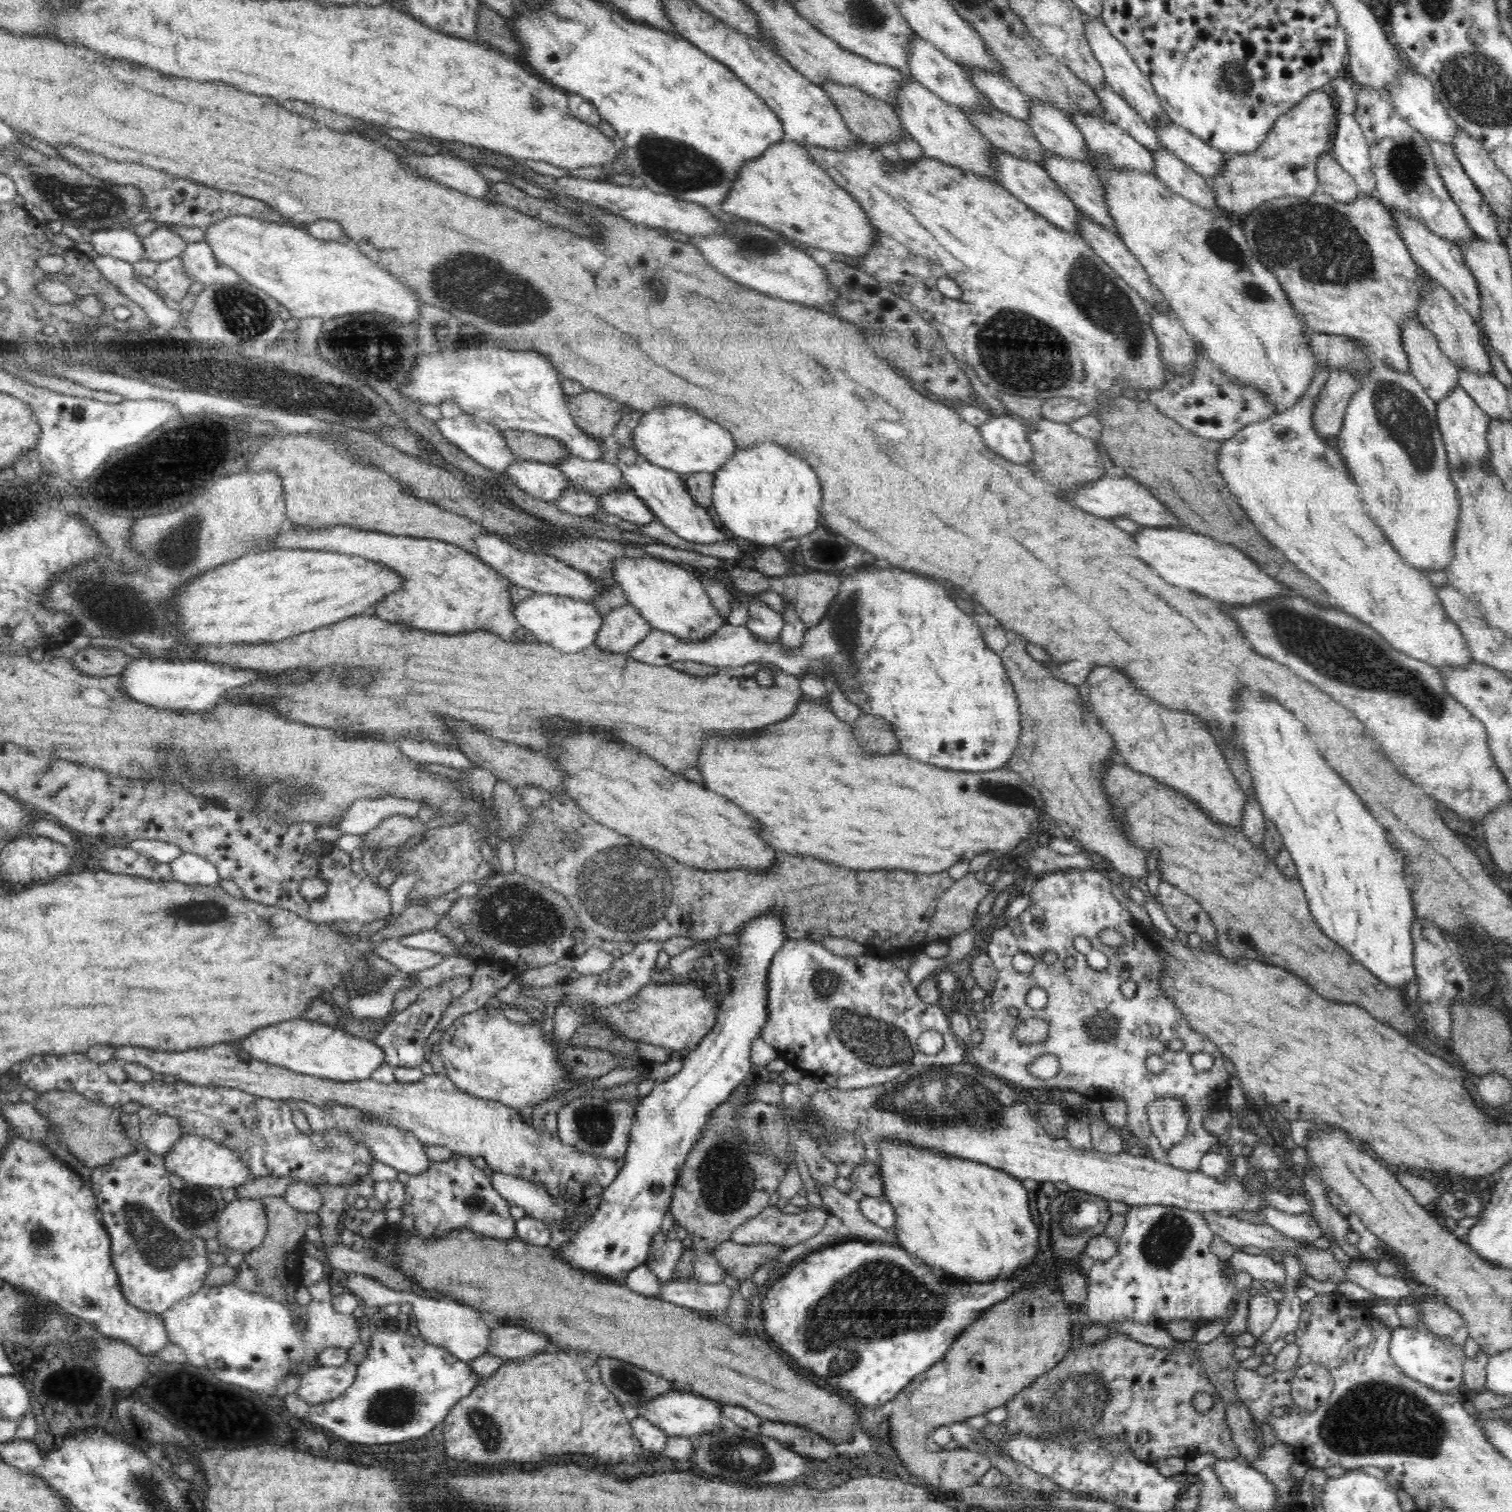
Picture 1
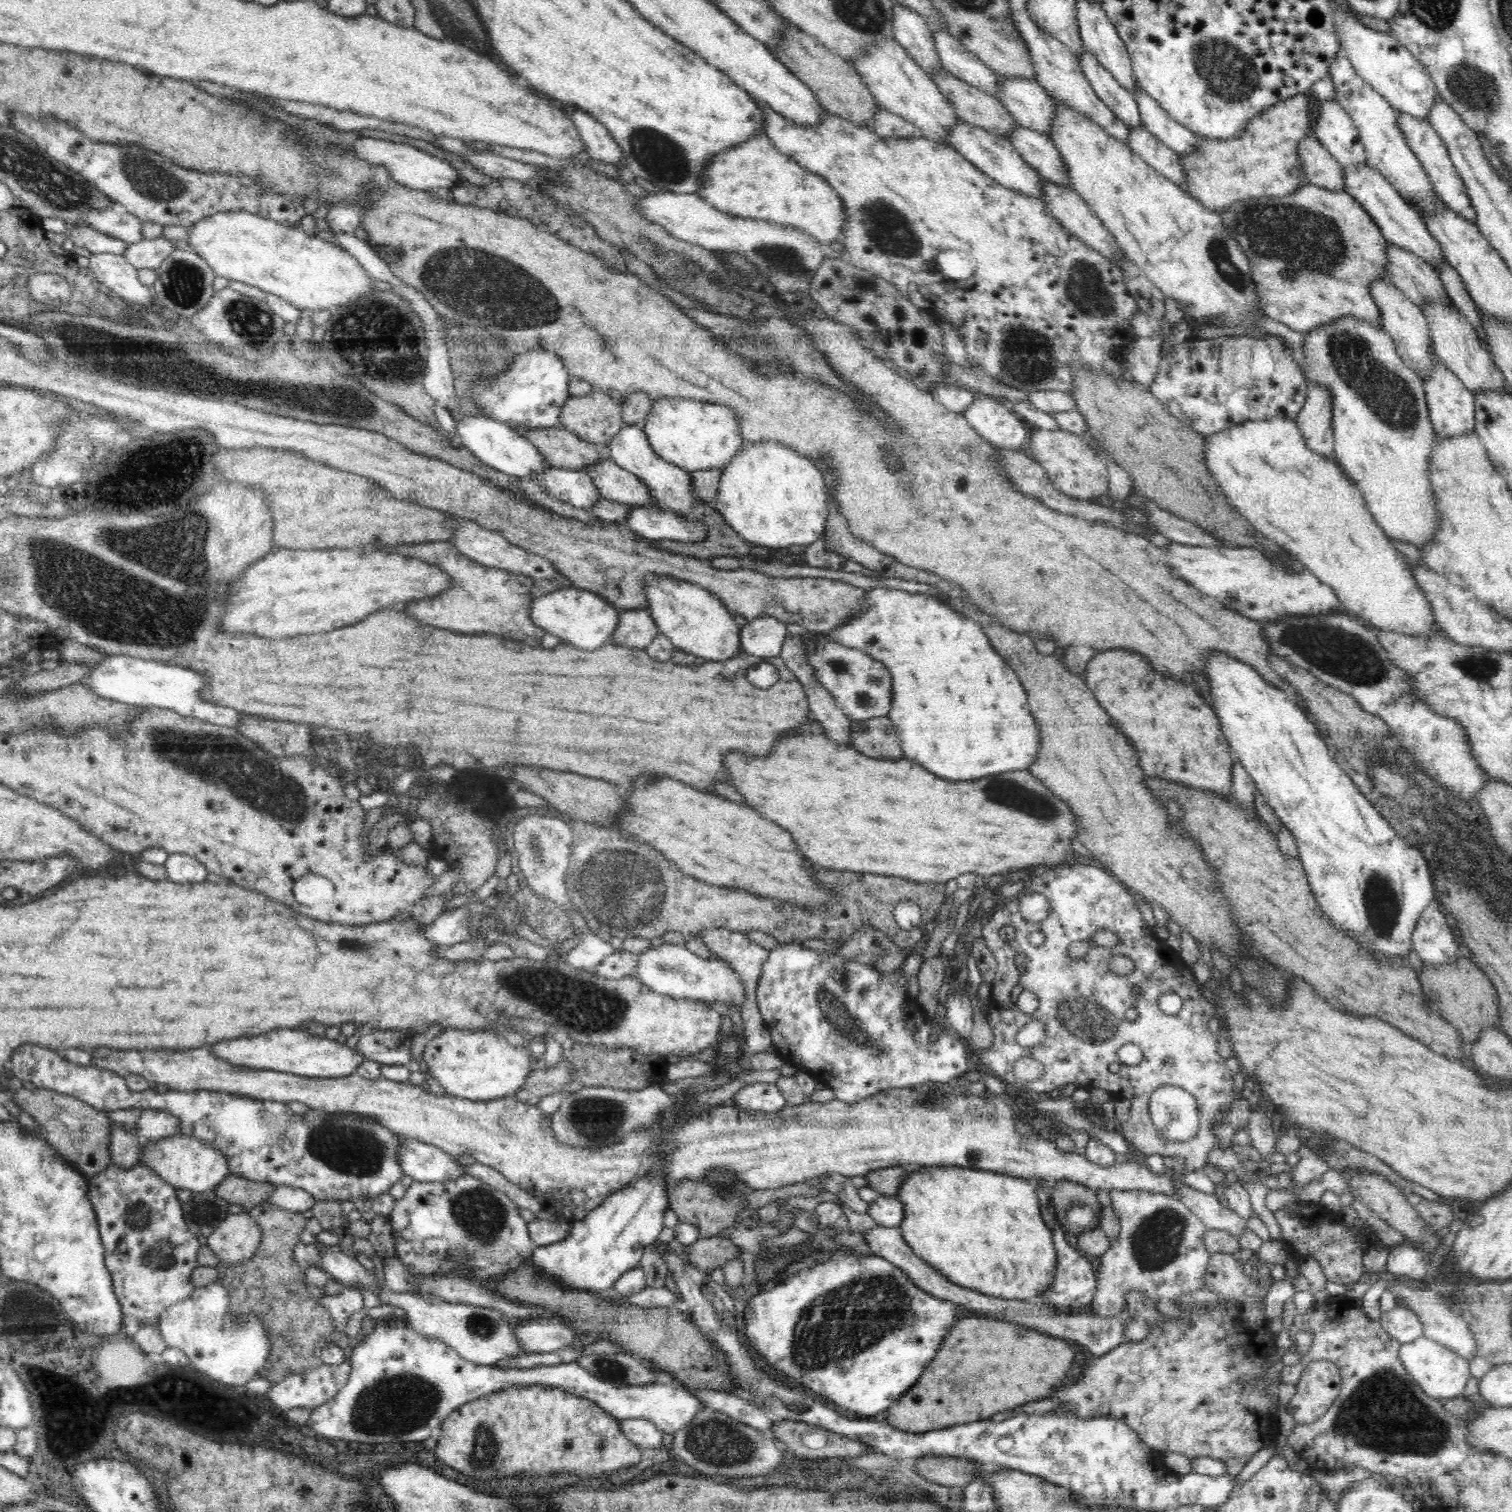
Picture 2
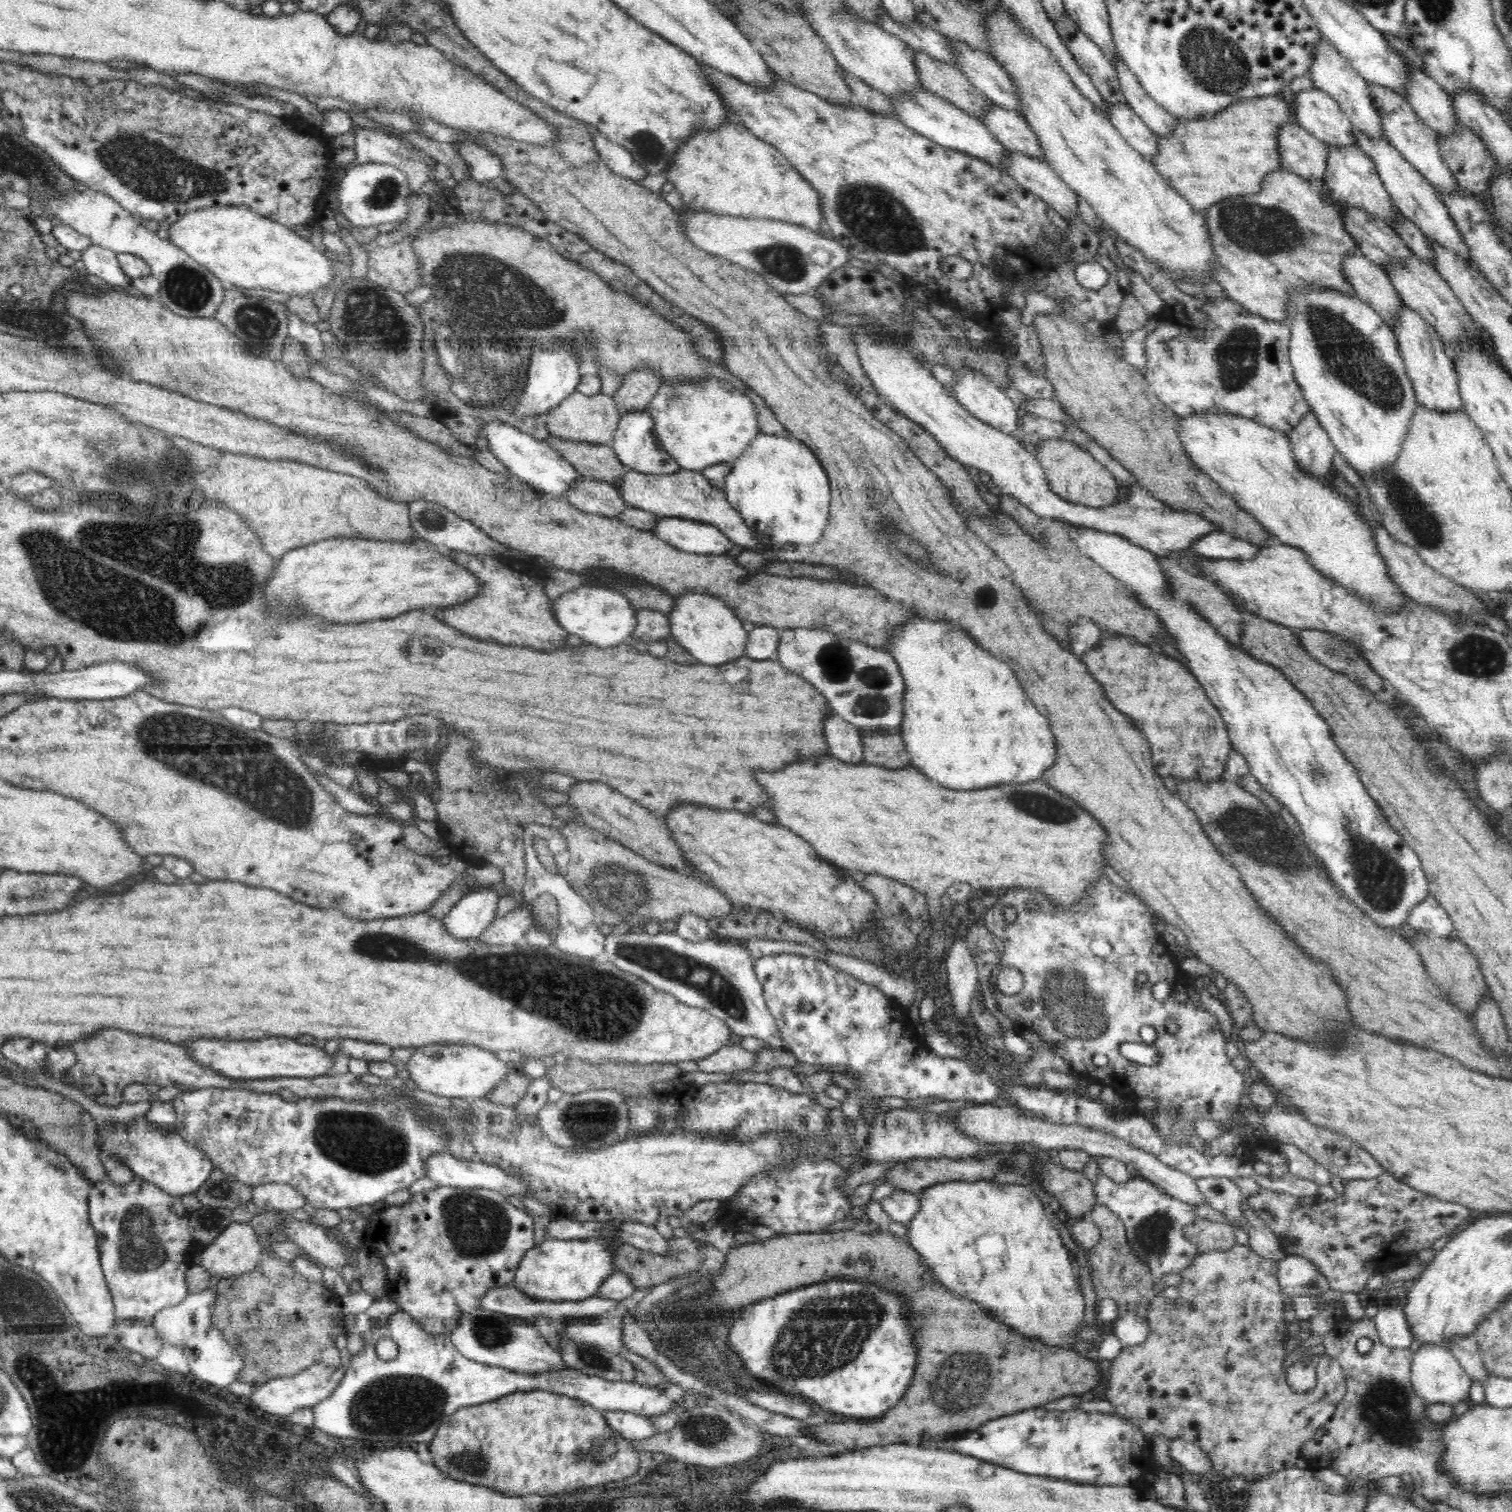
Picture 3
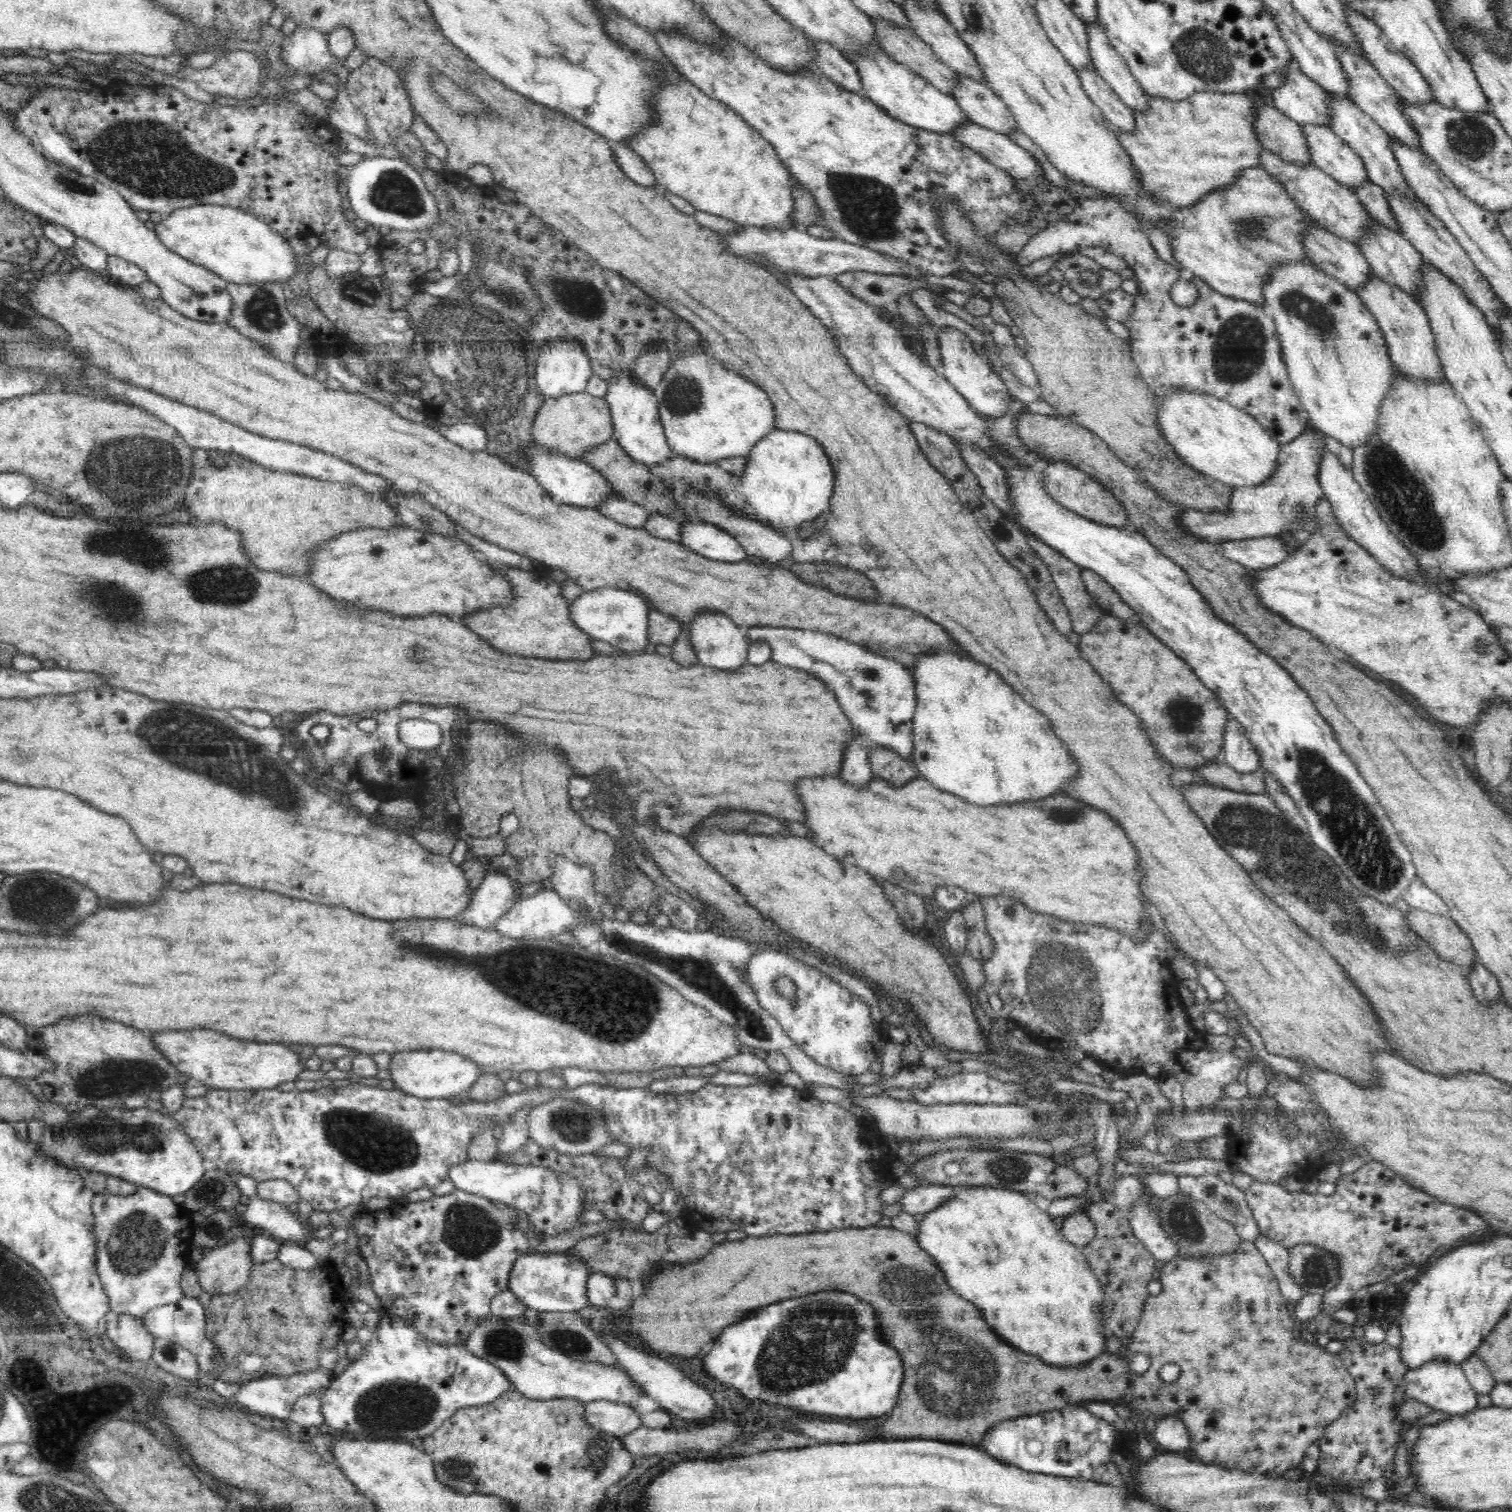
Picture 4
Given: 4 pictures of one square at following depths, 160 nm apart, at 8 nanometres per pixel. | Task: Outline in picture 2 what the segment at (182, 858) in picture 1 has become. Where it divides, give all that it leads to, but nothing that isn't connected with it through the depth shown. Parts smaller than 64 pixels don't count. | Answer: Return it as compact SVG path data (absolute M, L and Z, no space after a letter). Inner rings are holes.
M182 853L169 854L164 865L167 878L178 884L204 882L210 873L200 861Z

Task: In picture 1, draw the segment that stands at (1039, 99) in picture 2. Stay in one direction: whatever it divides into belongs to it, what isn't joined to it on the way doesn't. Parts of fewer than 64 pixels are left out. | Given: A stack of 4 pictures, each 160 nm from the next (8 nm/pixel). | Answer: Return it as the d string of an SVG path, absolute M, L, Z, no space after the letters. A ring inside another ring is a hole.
M1030 97L1030 129L1040 144L1052 154L1086 162L1090 151L1080 129L1057 107Z

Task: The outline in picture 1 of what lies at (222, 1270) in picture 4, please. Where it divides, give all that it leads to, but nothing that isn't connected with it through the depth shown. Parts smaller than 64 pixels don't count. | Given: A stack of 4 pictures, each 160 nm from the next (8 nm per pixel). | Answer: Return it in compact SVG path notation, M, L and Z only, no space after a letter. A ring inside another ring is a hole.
M237 1199L224 1207L216 1238L232 1252L248 1253L263 1243L268 1224L266 1209L261 1201Z

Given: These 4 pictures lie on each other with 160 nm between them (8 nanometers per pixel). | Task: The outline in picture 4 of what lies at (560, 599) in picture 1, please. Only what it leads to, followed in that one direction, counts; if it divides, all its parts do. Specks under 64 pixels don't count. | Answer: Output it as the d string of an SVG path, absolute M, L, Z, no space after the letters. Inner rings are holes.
M602 587L593 591L585 591L569 604L571 621L582 632L589 634L595 640L603 640L626 652L642 652L649 642L648 613L646 601L637 593L614 587Z

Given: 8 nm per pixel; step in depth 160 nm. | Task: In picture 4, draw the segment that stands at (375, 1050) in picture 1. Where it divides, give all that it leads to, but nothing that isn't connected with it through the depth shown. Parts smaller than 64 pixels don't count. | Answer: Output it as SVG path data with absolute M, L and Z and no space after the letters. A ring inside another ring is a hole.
M180 1030L154 1034L154 1045L178 1071L196 1084L222 1090L276 1089L283 1082L297 1081L304 1072L304 1058L286 1044L258 1044L234 1040L214 1030Z

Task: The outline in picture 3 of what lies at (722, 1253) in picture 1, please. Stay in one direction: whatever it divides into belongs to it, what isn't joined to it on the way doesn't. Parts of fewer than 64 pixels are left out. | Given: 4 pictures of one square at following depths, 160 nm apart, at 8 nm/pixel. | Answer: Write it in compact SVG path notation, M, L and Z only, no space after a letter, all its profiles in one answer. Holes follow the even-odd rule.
M692 1236L672 1237L668 1240L668 1252L661 1254L653 1254L652 1252L636 1248L631 1244L615 1243L614 1249L614 1268L620 1272L626 1273L630 1277L630 1281L634 1283L636 1290L644 1288L652 1288L671 1279L685 1276L692 1271L701 1269L702 1263L702 1241L695 1240Z

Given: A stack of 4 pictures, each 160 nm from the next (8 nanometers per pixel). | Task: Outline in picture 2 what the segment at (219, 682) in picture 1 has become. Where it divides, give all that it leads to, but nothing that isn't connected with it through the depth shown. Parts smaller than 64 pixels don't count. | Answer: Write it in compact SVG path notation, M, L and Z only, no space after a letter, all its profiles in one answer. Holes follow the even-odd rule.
M110 655L98 662L96 668L84 679L90 691L100 698L112 702L138 707L158 707L172 710L182 717L192 717L204 722L235 728L240 724L240 713L232 708L217 706L200 698L200 690L208 684L206 675L189 667L172 666L149 658L134 658L126 655Z

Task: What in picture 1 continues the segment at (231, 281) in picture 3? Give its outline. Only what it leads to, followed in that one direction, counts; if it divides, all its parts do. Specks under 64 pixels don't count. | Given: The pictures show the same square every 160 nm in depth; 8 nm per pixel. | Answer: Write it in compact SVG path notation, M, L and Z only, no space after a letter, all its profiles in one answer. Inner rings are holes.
M237 215L212 224L205 232L205 241L214 256L232 268L244 281L258 287L286 306L293 318L319 316L325 321L338 314L356 312L380 312L400 324L412 324L420 318L420 298L414 290L396 280L382 266L374 264L362 252L348 248L343 241L320 241L312 237L304 227L293 224L264 222L250 216Z

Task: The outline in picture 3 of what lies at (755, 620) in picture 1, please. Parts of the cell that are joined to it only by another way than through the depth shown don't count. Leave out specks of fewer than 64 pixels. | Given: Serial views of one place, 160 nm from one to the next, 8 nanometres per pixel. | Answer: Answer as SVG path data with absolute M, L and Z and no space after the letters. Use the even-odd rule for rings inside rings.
M764 625L748 626L745 656L759 661L773 658L780 642L779 631Z

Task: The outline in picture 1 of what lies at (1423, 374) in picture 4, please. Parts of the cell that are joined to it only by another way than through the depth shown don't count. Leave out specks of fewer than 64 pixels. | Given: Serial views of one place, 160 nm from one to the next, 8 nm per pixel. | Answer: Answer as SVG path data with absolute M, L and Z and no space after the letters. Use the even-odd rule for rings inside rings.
M1460 385L1454 386L1454 390L1444 400L1438 400L1436 416L1451 470L1472 468L1478 462L1479 464L1483 462L1487 464L1487 468L1490 468L1490 449L1486 441L1490 417Z

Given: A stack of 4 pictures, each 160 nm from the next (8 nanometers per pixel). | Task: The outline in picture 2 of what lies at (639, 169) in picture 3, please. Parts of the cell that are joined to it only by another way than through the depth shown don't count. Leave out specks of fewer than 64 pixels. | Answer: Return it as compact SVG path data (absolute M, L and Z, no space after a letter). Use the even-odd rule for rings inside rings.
M570 108L569 113L582 141L586 143L586 153L590 159L602 160L616 166L619 166L620 162L625 162L622 147L601 122L584 110Z

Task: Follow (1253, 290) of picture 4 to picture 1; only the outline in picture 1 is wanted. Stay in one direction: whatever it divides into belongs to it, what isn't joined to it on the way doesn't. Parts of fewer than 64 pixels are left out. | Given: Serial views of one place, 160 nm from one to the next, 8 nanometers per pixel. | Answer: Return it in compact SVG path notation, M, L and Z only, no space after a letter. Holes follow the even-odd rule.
M1319 191L1310 197L1275 199L1238 219L1248 246L1263 266L1276 270L1282 289L1296 313L1304 317L1306 325L1317 333L1342 335L1359 341L1386 366L1402 374L1410 372L1400 326L1408 318L1418 319L1420 290L1430 277L1414 262L1390 208L1374 197L1360 195L1354 203L1344 203Z

